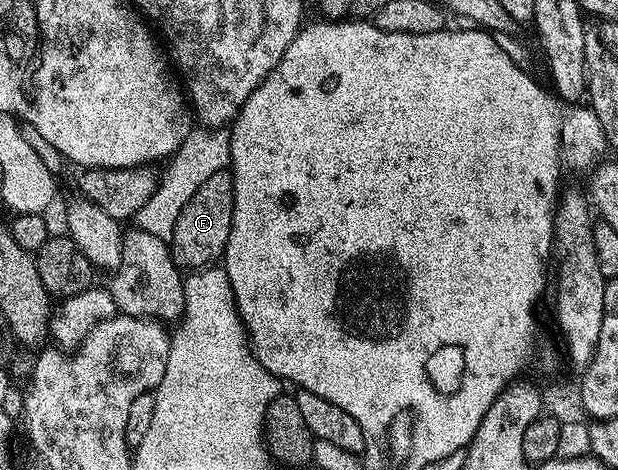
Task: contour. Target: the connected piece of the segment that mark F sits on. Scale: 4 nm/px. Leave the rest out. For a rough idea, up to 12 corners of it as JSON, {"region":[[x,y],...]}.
{"region":[[213,172],[169,239],[187,272],[222,259],[235,180]]}

